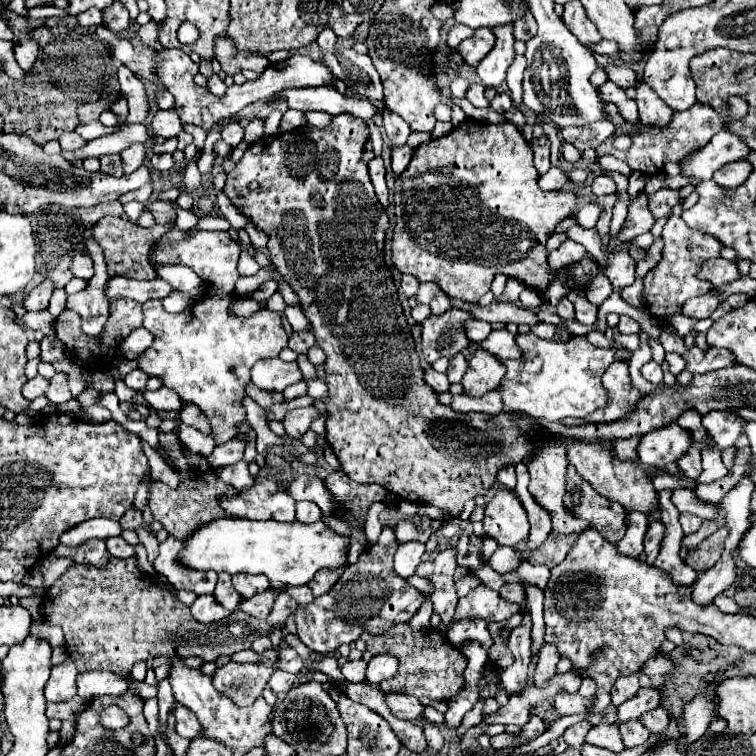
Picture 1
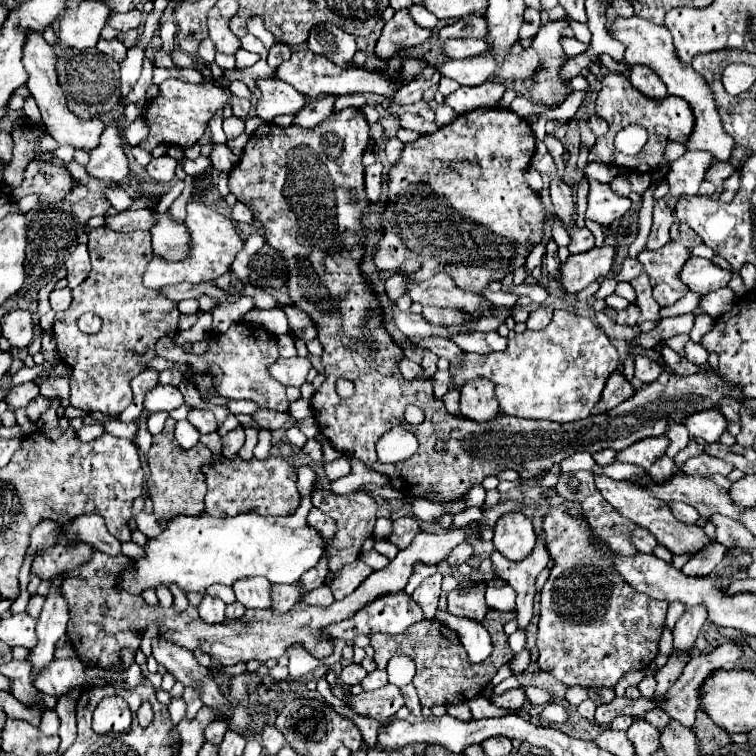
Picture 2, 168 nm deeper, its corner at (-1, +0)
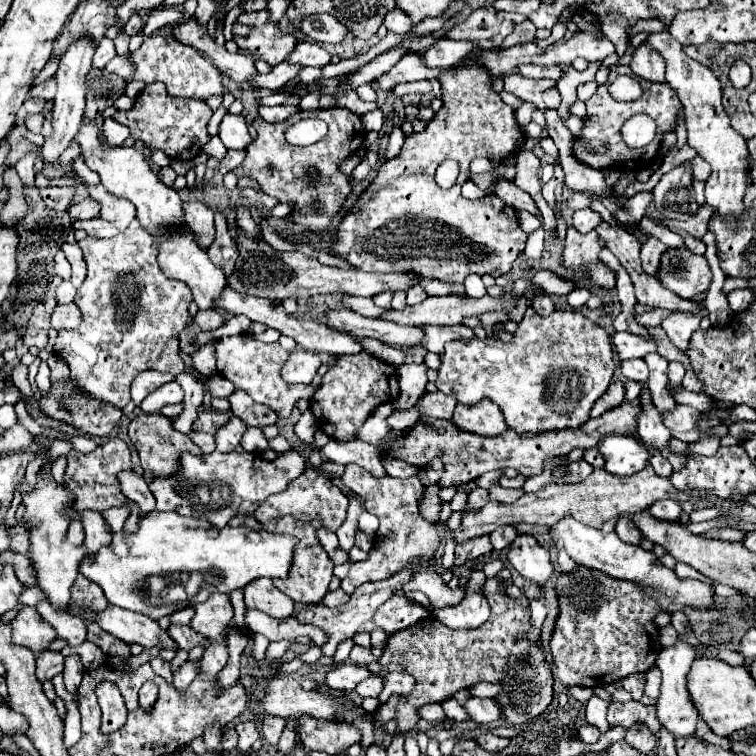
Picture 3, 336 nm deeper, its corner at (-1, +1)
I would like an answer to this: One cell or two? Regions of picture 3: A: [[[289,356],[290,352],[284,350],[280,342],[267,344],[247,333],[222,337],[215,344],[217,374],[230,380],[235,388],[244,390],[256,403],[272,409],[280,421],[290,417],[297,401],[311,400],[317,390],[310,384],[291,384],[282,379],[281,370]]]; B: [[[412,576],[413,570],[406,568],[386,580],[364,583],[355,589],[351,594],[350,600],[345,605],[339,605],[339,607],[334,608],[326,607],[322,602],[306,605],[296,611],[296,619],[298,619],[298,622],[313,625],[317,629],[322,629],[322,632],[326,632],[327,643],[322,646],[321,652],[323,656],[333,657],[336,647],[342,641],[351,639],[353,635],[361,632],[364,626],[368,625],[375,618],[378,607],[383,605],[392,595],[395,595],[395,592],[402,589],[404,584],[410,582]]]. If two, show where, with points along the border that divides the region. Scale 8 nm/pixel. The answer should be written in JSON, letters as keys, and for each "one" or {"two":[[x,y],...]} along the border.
{"A":"one","B":"one"}

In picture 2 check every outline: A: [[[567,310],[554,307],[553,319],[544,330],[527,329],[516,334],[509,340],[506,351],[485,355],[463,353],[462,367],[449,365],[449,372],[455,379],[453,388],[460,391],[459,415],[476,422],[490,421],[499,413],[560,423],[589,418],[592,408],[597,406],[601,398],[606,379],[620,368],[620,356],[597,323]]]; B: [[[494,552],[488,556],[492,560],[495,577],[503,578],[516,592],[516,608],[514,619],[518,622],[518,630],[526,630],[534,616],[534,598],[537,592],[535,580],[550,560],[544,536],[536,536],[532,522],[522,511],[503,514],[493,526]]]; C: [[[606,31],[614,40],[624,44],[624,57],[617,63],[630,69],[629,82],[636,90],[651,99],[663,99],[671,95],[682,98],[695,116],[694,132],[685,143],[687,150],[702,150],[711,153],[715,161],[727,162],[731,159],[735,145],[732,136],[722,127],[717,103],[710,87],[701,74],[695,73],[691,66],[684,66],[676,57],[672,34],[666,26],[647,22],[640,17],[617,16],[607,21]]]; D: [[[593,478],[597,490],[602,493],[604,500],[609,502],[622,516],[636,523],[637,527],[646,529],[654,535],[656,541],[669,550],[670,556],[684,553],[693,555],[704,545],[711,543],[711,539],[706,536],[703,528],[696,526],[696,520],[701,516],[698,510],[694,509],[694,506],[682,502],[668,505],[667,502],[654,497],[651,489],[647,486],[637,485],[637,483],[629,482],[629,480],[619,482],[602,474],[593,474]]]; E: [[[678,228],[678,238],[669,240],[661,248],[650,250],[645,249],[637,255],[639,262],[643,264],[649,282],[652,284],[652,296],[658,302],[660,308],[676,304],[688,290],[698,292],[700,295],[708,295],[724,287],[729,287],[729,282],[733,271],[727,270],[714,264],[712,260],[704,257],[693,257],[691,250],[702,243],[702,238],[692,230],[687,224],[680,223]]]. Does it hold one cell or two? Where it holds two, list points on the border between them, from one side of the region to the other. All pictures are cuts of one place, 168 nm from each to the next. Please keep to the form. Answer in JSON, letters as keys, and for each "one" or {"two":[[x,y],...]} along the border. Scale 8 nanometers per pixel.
{"A":{"two":[[458,388],[473,377],[487,377],[494,385],[494,396],[501,412]]},"B":{"two":[[537,537],[531,551],[520,560],[510,560],[495,550]]},"C":{"two":[[630,69],[634,65],[645,65],[651,69],[661,79],[668,95]]},"D":{"two":[[671,505],[670,511],[680,521],[695,524]]},"E":{"two":[[692,257],[682,266],[678,274],[681,281],[689,289]]}}

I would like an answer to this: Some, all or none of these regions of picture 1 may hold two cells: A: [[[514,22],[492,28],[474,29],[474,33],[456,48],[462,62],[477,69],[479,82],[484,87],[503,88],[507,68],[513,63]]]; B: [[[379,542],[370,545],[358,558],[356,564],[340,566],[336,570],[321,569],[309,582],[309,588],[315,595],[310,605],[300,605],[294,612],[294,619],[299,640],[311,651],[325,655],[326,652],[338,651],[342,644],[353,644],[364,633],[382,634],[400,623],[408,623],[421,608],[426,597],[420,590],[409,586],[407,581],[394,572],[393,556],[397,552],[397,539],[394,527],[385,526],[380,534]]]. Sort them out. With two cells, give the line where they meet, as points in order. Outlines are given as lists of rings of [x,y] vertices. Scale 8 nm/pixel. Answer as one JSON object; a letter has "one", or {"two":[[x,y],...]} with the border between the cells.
{"A":{"two":[[490,28],[493,36],[492,48],[480,60],[476,68]]},"B":{"two":[[346,567],[332,587],[316,597]]}}

